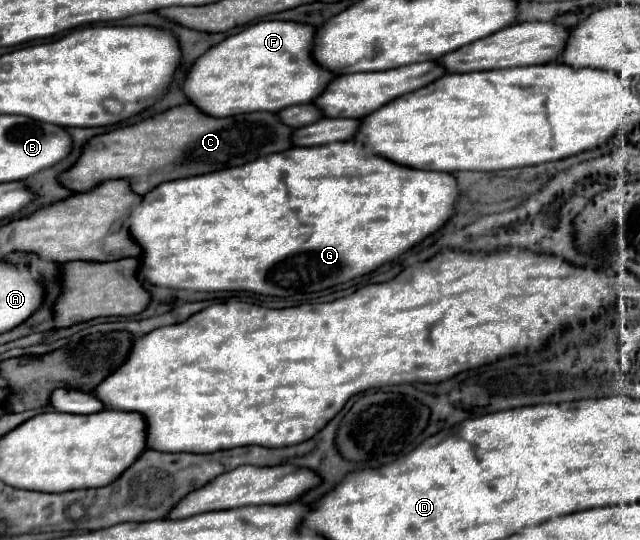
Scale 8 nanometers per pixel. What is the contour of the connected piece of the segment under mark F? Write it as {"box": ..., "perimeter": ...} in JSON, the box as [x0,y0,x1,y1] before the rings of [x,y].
{"box":[184,22,332,116],"perimeter":[[[258,22],[254,26],[248,26],[246,30],[228,36],[224,42],[216,44],[210,48],[204,56],[196,60],[192,70],[186,76],[184,82],[184,94],[188,100],[204,110],[210,116],[236,116],[236,114],[246,114],[246,112],[280,112],[282,108],[296,106],[296,104],[308,104],[314,102],[320,92],[324,92],[324,86],[330,84],[332,78],[324,68],[316,68],[312,64],[312,56],[308,56],[308,48],[312,48],[312,24],[302,24],[302,22]]]}

